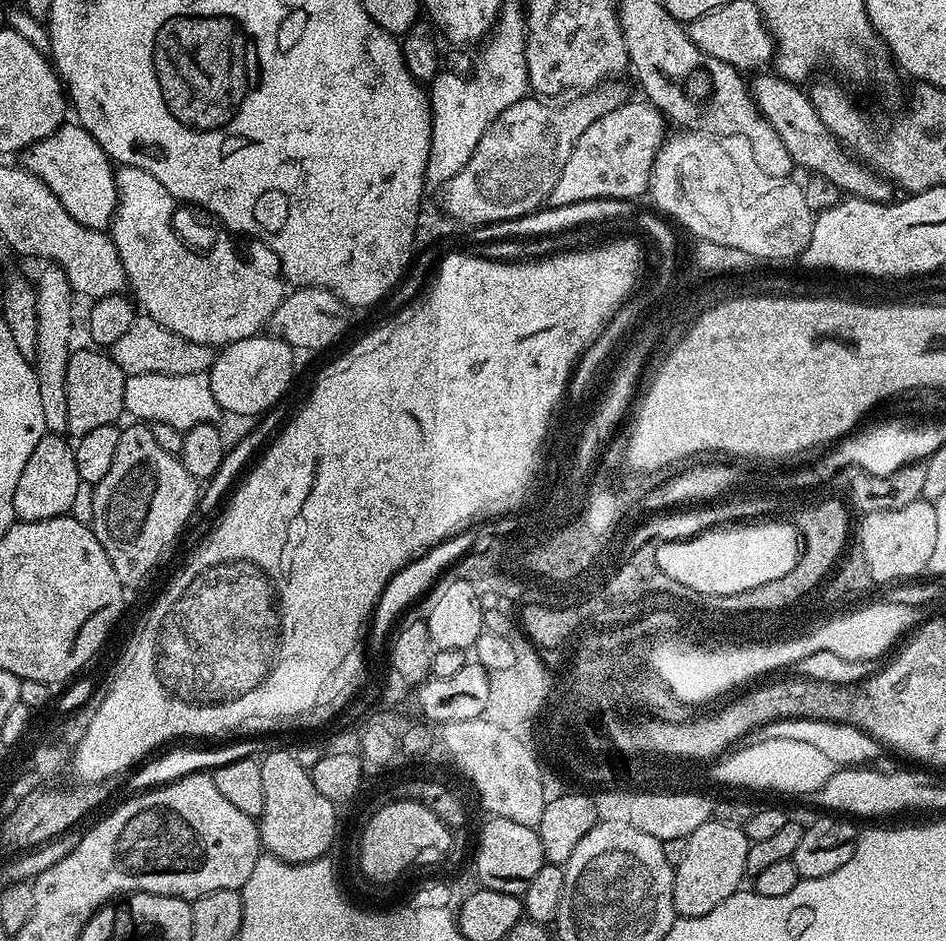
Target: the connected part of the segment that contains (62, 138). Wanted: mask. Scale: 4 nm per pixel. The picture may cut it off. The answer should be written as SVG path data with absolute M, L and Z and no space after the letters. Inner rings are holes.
M76 122L61 124L54 134L34 142L23 153L23 167L46 186L66 206L70 218L74 222L82 222L87 228L107 229L112 223L112 216L116 213L116 174L113 161L98 146L98 142L85 128Z

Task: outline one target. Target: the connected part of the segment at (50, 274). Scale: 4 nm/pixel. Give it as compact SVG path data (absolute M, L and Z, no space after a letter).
M45 265L34 282L36 289L35 314L38 317L37 341L33 368L38 378L38 394L41 395L42 414L45 415L47 433L65 435L68 431L66 368L72 353L72 300L74 293L69 280L56 265Z

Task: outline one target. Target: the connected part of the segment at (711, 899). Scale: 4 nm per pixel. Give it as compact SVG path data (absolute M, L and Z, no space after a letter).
M715 818L708 820L698 830L694 830L687 838L686 859L674 869L672 878L672 893L674 894L674 906L677 917L705 916L714 910L726 898L730 898L735 892L741 891L743 880L746 880L746 854L748 853L749 838L738 825L727 824Z

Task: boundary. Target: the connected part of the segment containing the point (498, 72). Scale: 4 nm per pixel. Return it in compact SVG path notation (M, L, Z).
M505 3L496 18L492 31L479 45L472 77L467 80L456 72L441 71L430 82L432 133L425 181L429 185L444 185L454 178L470 160L478 138L492 125L492 120L506 106L525 99L528 87L526 50L524 49L524 9L519 3Z

